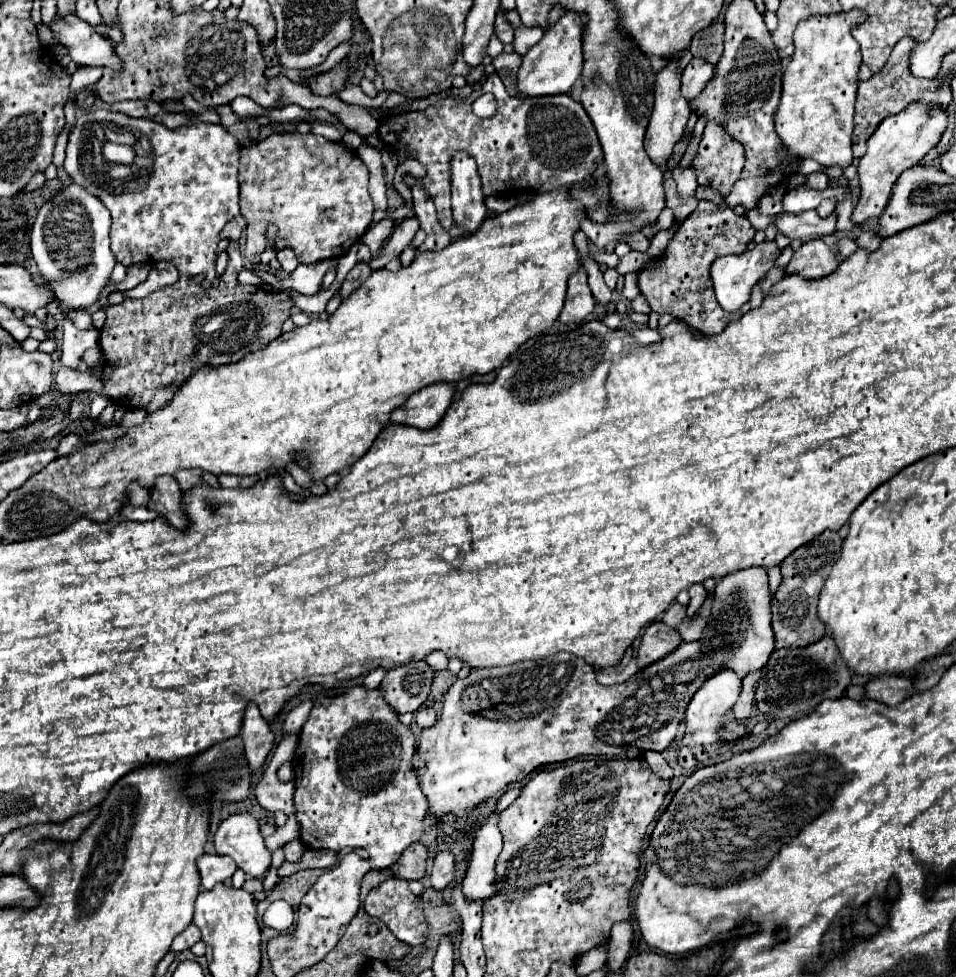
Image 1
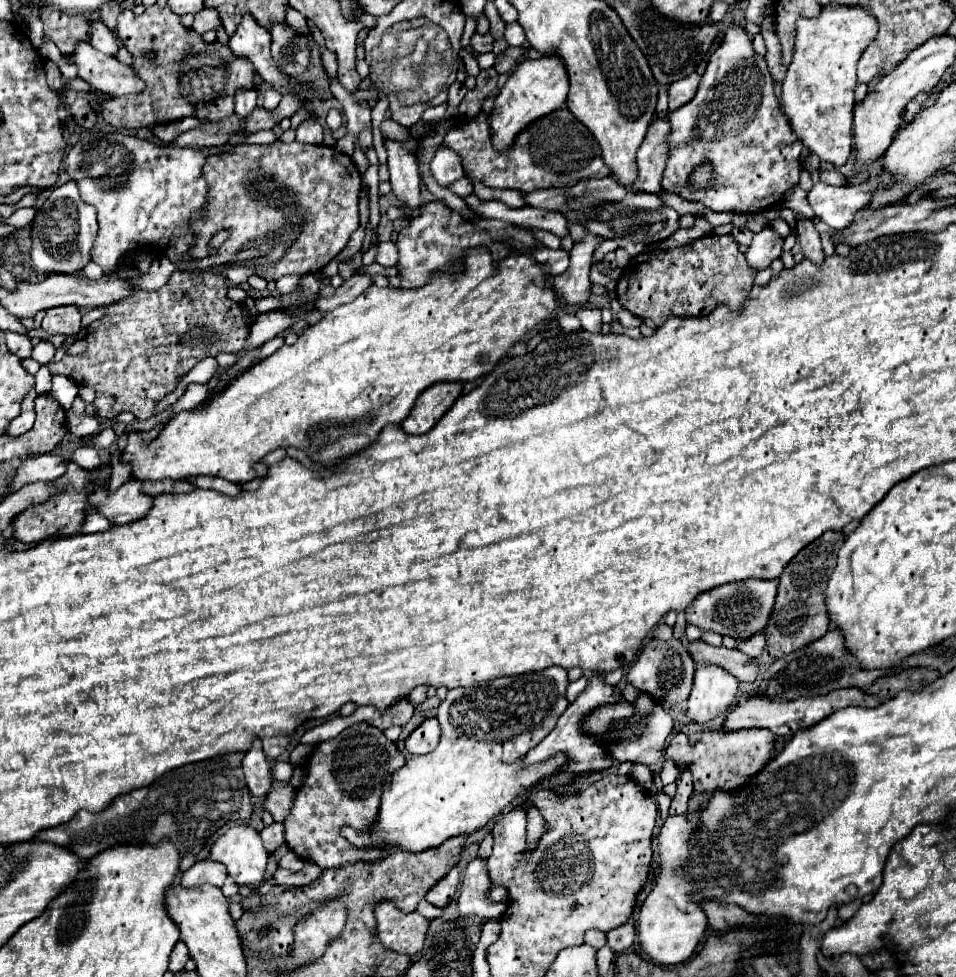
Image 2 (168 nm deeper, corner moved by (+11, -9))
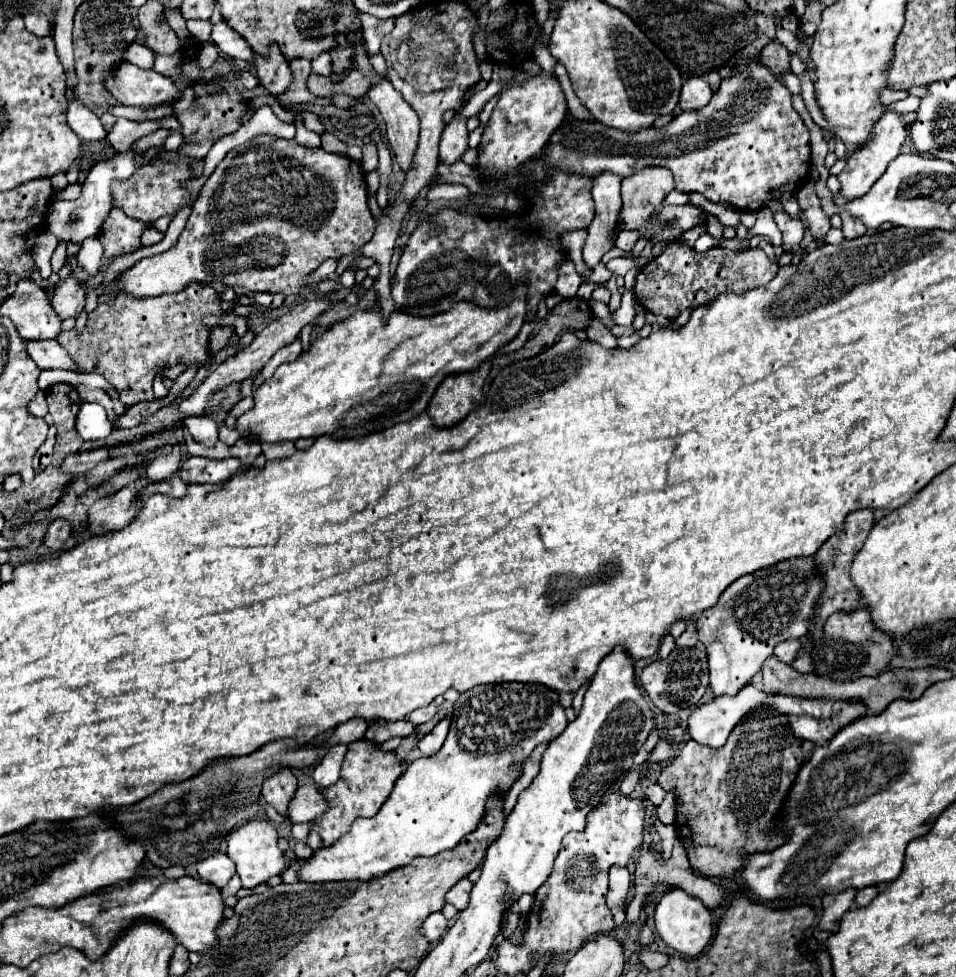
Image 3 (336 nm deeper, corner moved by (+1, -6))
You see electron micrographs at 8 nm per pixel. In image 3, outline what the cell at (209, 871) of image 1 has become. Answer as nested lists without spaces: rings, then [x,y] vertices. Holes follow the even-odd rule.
[[[214,853],[198,863],[198,875],[202,881],[212,883],[216,887],[224,887],[232,875],[236,873],[232,859],[226,853]]]

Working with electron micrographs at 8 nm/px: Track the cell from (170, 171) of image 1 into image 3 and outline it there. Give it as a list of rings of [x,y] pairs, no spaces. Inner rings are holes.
[[[162,159],[152,161],[150,165],[140,167],[126,183],[116,183],[114,185],[114,207],[124,209],[124,213],[128,217],[140,219],[144,223],[154,223],[158,217],[170,215],[170,213],[178,213],[190,197],[190,191],[182,185],[186,179],[190,179],[192,173],[186,165],[176,165],[176,163],[166,163]]]

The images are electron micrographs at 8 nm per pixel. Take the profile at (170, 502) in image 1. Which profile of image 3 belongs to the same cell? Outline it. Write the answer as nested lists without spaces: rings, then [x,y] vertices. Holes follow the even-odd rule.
[[[130,485],[120,489],[114,495],[108,495],[96,501],[88,511],[86,529],[92,535],[124,529],[142,507],[142,501],[136,495],[138,495],[138,489]]]

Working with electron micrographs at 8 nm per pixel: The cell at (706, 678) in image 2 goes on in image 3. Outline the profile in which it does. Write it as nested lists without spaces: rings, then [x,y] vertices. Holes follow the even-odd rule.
[[[794,557],[772,567],[758,569],[750,575],[736,579],[720,597],[718,605],[706,609],[698,621],[698,639],[706,645],[708,665],[710,665],[710,687],[714,697],[734,695],[738,693],[754,673],[762,667],[762,663],[774,653],[774,647],[788,639],[800,639],[808,635],[810,617],[814,617],[814,605],[818,605],[818,597],[822,595],[822,575],[814,565],[814,557]]]

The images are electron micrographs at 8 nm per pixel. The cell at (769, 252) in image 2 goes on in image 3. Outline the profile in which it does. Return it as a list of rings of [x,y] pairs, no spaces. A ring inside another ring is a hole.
[[[780,209],[780,211],[774,211],[774,221],[782,231],[782,241],[786,247],[800,245],[804,235],[804,223],[800,217],[790,217],[784,209]]]

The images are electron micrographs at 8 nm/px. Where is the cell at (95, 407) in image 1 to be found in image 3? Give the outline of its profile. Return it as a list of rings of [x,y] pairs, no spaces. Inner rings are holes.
[[[82,403],[76,419],[76,429],[84,441],[98,441],[112,433],[112,423],[108,421],[102,405]]]

